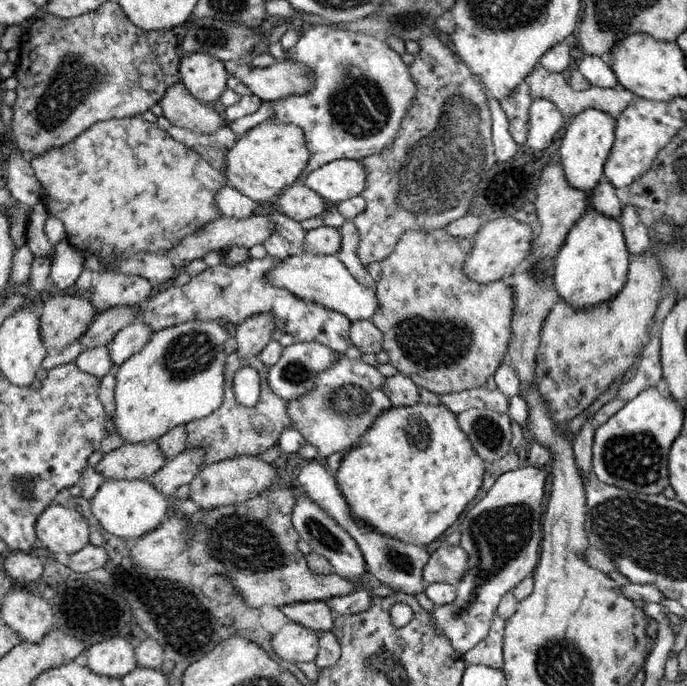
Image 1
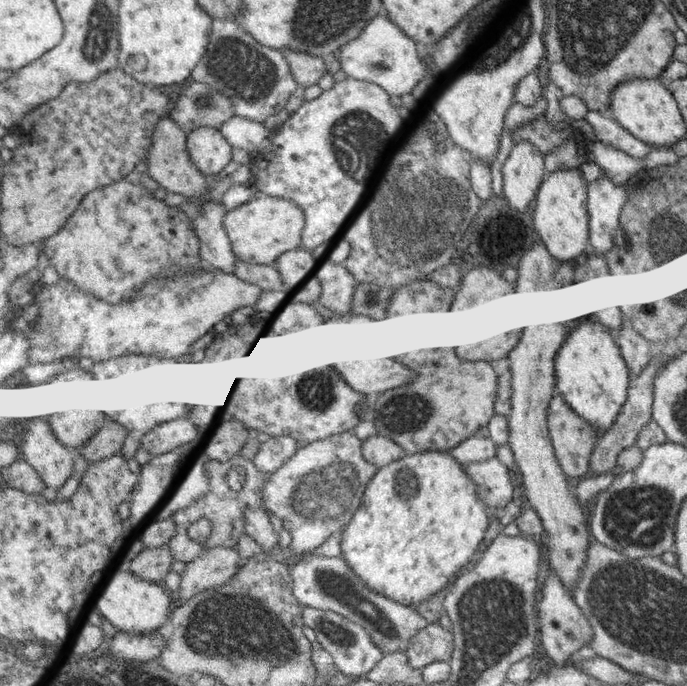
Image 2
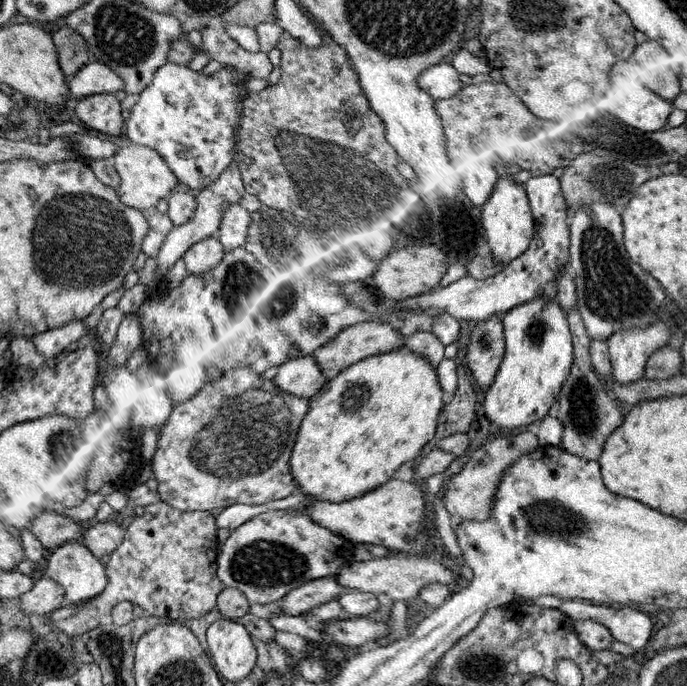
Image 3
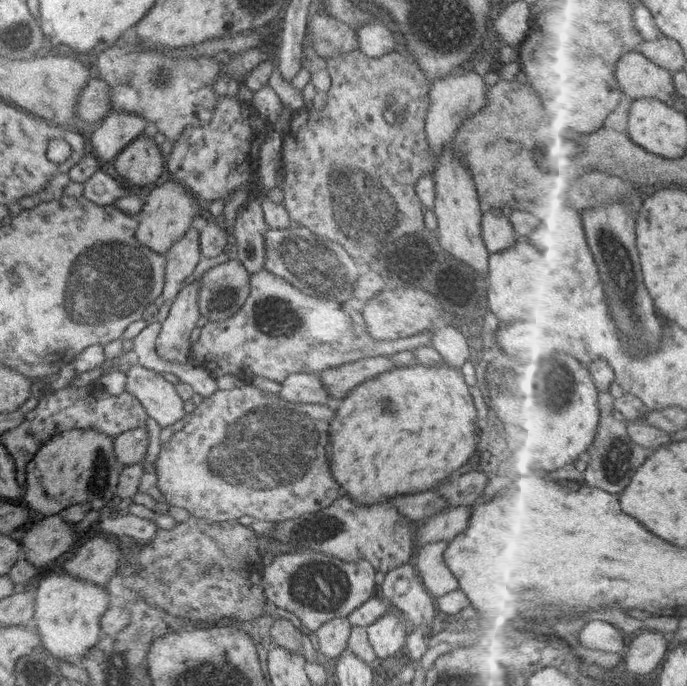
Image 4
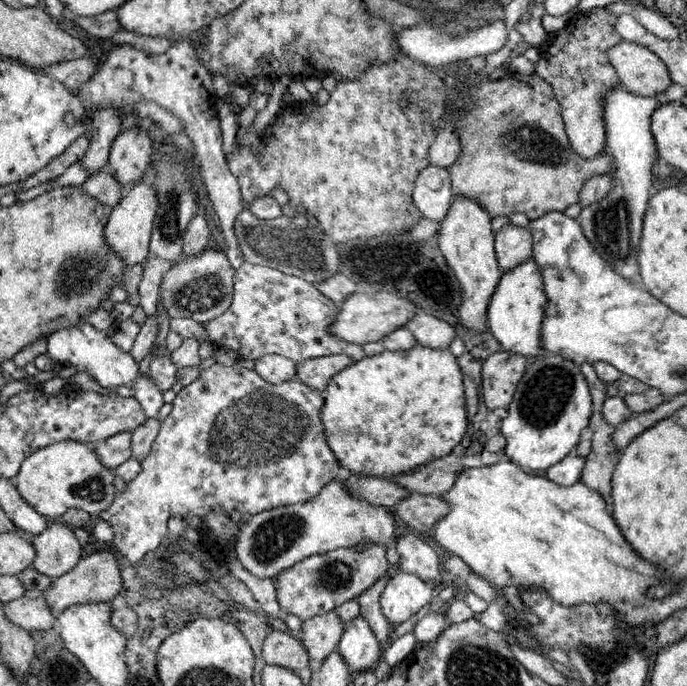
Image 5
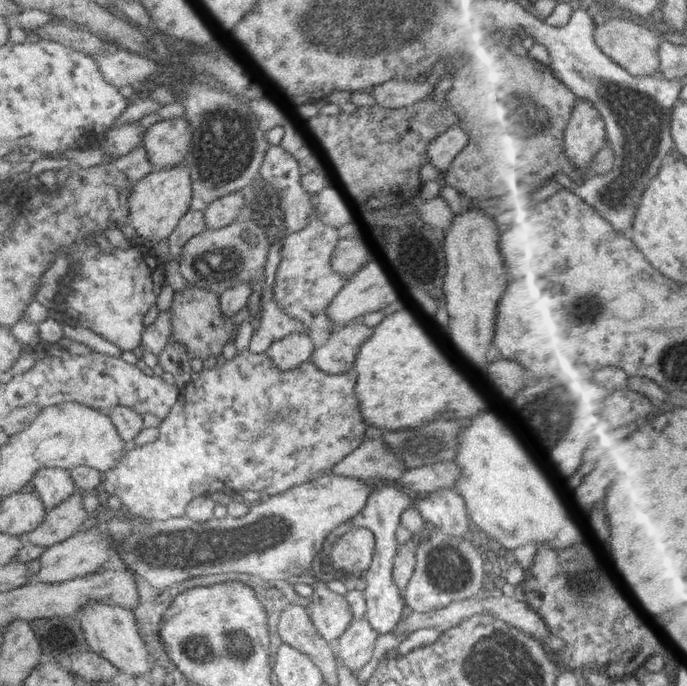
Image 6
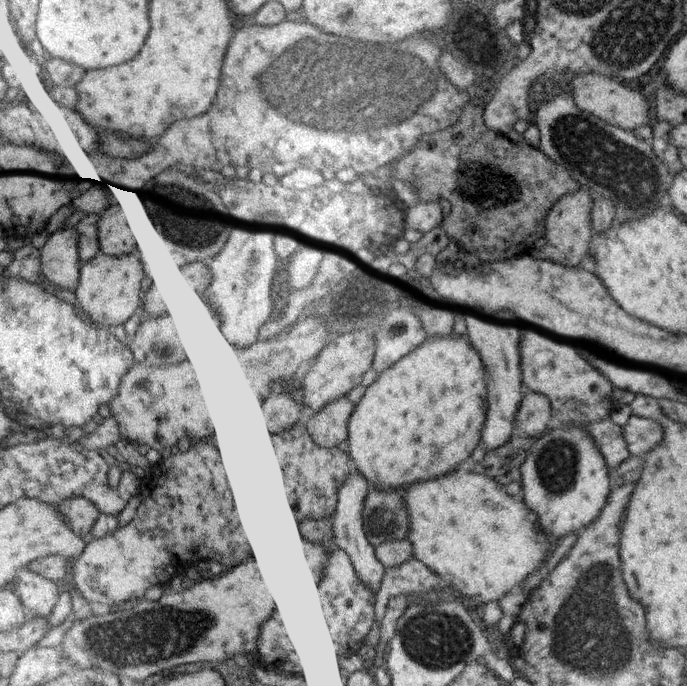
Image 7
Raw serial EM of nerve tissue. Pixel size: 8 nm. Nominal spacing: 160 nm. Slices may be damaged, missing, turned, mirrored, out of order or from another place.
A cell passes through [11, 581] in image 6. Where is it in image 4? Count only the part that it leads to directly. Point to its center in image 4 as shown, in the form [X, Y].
[18, 609]

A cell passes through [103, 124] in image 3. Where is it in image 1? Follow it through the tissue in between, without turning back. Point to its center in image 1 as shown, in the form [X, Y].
[204, 75]

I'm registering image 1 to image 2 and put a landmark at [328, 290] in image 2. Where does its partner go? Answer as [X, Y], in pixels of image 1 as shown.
[329, 242]

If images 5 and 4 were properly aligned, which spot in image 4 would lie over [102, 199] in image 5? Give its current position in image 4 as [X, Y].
[113, 216]

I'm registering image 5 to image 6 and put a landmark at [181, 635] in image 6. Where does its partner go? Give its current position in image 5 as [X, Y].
[171, 669]

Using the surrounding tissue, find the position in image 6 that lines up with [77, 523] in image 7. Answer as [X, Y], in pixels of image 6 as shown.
[108, 434]

